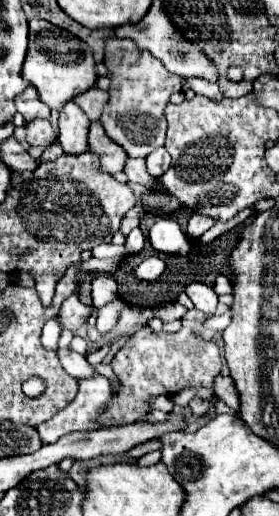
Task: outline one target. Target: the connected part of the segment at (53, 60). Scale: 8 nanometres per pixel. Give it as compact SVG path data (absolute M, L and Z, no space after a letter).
M43 19L29 21L29 51L23 65L23 77L39 91L41 101L51 109L61 109L67 101L93 89L97 83L91 49L87 49L87 45L69 31L59 29Z

